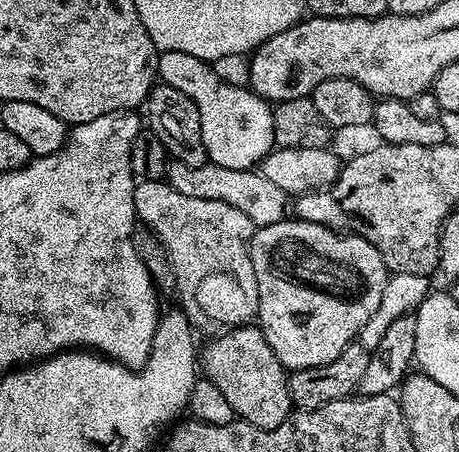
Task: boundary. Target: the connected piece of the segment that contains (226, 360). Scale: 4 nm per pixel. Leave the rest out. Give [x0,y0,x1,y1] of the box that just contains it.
[201,325,293,429]

